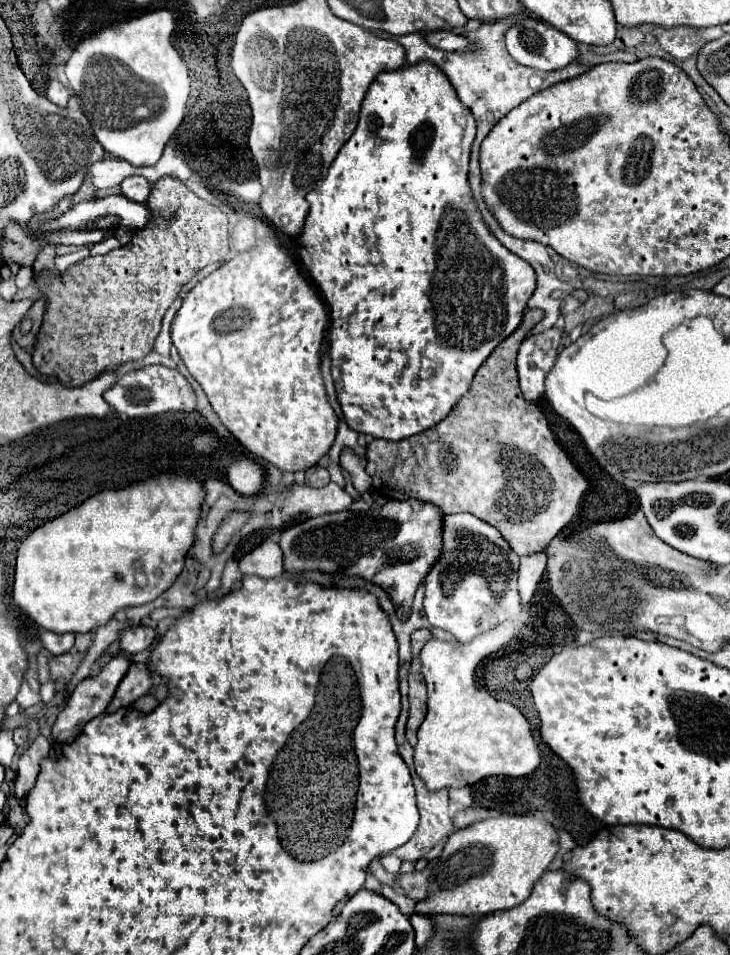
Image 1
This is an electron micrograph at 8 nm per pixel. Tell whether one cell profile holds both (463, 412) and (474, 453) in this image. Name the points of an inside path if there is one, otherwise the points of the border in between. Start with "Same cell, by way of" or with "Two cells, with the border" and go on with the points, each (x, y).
Same cell, by way of (458, 436)

